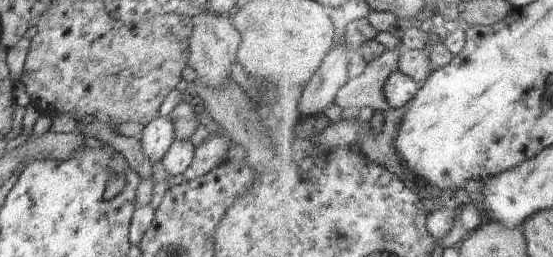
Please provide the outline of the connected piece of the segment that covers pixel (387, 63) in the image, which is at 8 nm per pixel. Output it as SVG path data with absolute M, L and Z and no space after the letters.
M404 45L394 51L387 51L382 58L376 59L367 65L365 72L358 78L351 80L339 94L336 103L341 105L345 112L354 113L361 107L371 108L376 112L390 111L391 104L388 102L385 90L394 73L401 70L401 60L404 55Z

